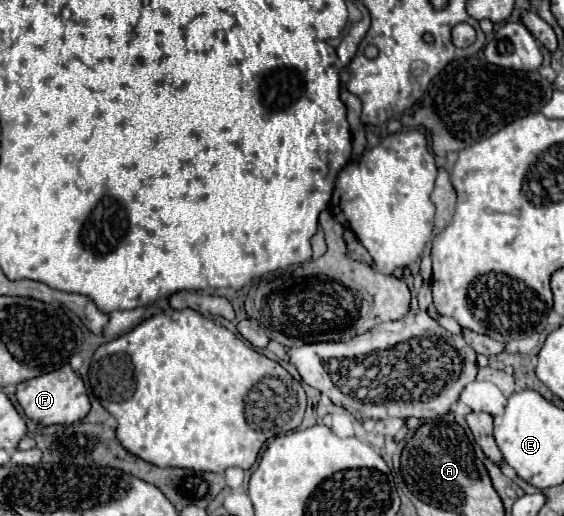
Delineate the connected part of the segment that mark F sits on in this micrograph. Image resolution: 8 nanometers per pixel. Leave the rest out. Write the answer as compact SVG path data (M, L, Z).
M64 364L60 370L20 382L16 388L16 400L22 406L24 414L42 426L72 424L82 420L90 412L90 400L88 400L84 382L68 364Z

